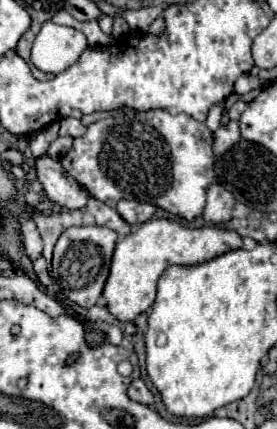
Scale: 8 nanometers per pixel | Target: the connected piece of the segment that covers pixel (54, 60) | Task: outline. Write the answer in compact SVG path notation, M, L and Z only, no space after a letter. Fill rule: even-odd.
M46 21L32 47L32 63L44 73L60 73L68 69L84 49L88 49L88 41L82 31Z

